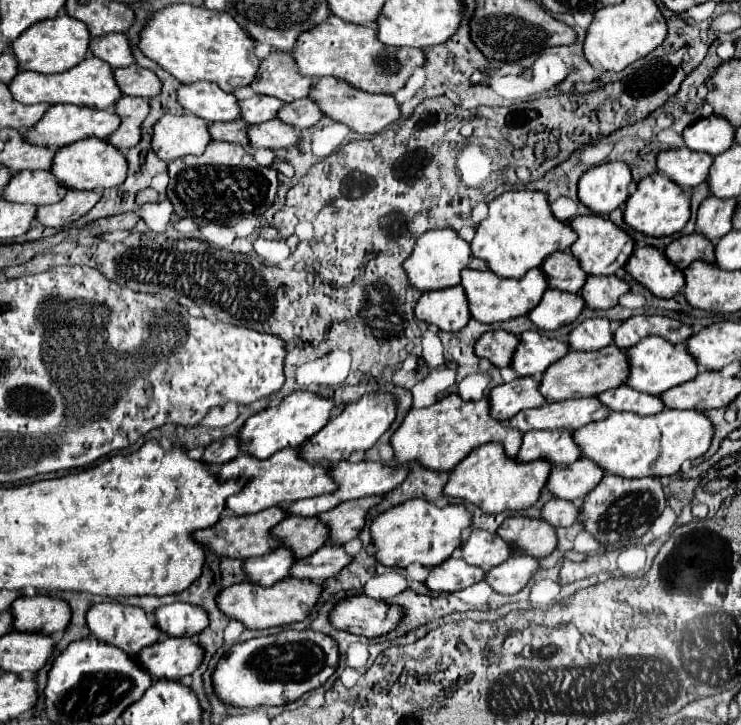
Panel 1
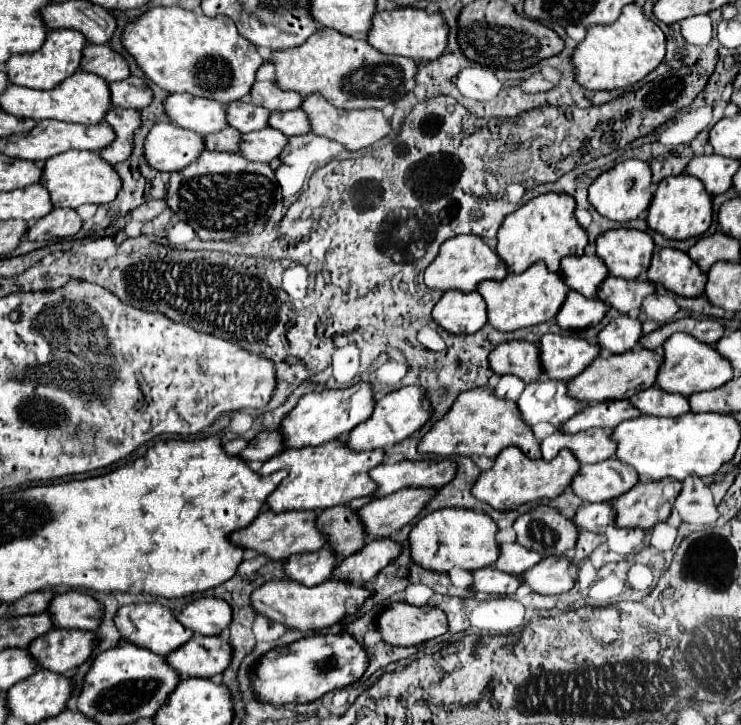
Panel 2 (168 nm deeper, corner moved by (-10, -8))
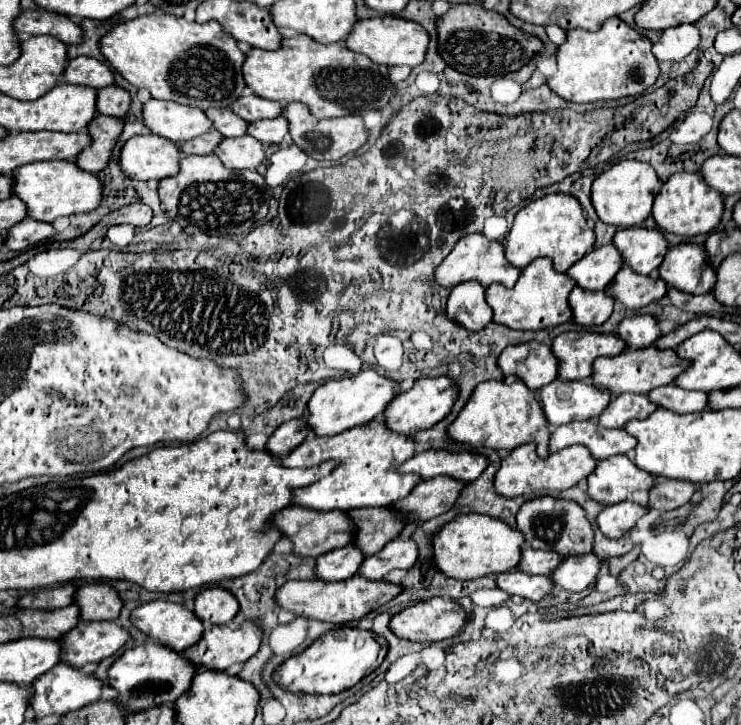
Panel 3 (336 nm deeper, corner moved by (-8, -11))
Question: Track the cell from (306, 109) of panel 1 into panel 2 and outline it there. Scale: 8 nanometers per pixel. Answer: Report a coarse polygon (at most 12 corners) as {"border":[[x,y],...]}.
{"border":[[301,108],[271,112],[269,126],[285,136],[311,132]]}

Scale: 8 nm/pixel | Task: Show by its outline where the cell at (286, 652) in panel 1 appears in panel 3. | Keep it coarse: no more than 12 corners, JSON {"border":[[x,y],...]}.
{"border":[[335,627],[283,661],[289,693],[335,695],[373,673],[387,641]]}

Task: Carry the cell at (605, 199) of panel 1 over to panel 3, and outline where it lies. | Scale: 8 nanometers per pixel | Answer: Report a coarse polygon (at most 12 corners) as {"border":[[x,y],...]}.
{"border":[[623,159],[591,187],[597,217],[635,227],[651,215],[661,181]]}

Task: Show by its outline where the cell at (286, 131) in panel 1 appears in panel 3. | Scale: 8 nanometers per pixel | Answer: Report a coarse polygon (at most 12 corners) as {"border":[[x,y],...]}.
{"border":[[247,133],[221,141],[225,167],[257,169],[265,145]]}

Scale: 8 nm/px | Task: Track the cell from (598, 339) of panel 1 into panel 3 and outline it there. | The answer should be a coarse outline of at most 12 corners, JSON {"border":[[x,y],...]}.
{"border":[[635,315],[619,323],[627,349],[653,345],[655,317]]}

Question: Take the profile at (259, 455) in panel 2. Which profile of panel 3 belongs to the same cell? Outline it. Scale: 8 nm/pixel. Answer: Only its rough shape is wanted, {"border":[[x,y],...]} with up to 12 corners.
{"border":[[303,419],[273,431],[265,451],[283,457],[301,445],[309,427]]}

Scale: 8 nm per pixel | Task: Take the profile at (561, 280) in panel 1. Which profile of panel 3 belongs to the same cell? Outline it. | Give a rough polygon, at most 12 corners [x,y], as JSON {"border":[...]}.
{"border":[[613,245],[565,271],[577,287],[601,291],[623,267]]}

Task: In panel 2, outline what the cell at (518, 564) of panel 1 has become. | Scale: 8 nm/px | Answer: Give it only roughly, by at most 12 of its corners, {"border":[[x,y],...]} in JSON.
{"border":[[573,552],[543,558],[523,574],[537,594],[575,586]]}

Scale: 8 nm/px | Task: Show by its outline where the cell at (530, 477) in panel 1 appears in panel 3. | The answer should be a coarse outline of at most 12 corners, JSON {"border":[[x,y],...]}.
{"border":[[533,445],[501,461],[493,487],[507,499],[565,491],[597,461],[581,445],[539,459]]}

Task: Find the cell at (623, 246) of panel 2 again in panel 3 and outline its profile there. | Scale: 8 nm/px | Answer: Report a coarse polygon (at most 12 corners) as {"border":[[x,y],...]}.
{"border":[[621,229],[613,245],[623,263],[649,275],[665,257],[657,229]]}

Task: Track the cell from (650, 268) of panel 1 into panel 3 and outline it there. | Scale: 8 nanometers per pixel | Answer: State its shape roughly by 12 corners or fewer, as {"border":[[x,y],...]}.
{"border":[[705,249],[667,251],[659,277],[689,295],[705,295],[717,277]]}

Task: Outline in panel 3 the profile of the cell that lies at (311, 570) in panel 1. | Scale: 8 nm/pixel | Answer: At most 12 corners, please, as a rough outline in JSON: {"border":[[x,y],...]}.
{"border":[[393,539],[365,557],[357,575],[381,579],[417,561],[413,539]]}

